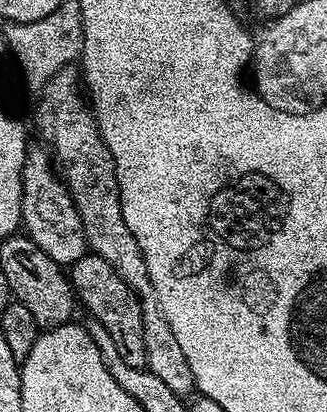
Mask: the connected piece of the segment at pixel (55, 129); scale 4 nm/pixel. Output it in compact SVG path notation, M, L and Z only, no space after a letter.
M74 65L60 68L43 85L37 99L34 123L38 126L43 141L47 143L42 142L56 164L57 174L74 199L80 221L83 222L89 250L104 257L104 261L112 265L114 272L134 290L142 306L145 370L150 371L152 377L156 377L164 385L168 385L172 393L189 396L195 390L192 368L188 366L188 357L184 357L184 349L180 349L179 343L176 342L172 325L168 325L168 317L164 317L160 309L160 301L156 297L156 289L152 289L152 281L148 277L148 267L144 265L140 245L136 245L136 237L132 237L128 225L124 225L114 162L110 159L93 110L80 86L79 68Z

